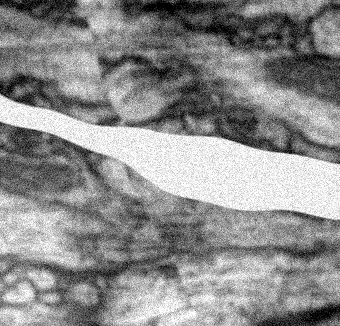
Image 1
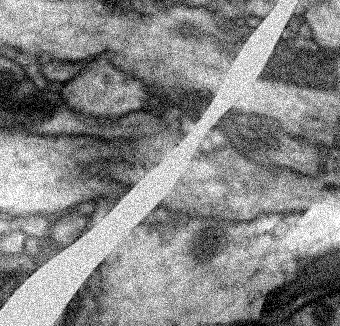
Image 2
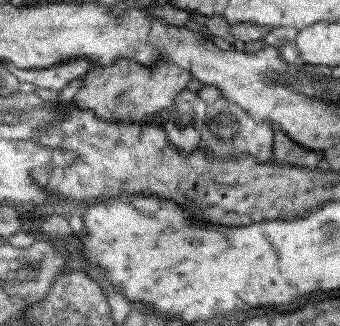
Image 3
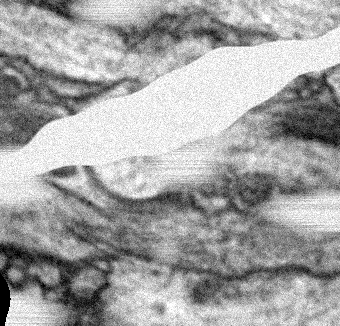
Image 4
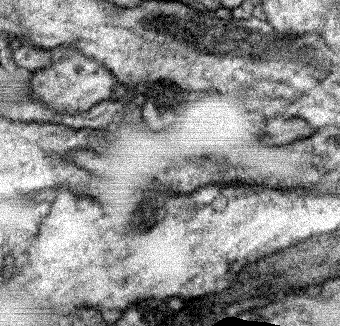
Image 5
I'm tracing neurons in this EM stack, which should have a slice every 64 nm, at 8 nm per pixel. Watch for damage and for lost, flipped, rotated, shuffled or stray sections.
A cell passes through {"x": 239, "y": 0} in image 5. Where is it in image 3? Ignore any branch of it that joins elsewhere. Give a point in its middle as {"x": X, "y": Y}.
{"x": 243, "y": 32}

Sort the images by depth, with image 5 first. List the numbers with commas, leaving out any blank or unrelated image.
5, 2, 4, 1, 3

